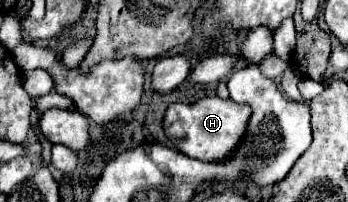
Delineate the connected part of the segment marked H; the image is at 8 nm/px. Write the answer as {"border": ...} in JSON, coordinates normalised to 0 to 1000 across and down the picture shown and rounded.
{"border":[[[629,475],[578,485],[560,515],[491,515],[474,554],[468,634],[480,683],[514,733],[514,752],[578,802],[647,802],[664,743],[687,723],[698,644],[710,644],[710,584],[721,584],[721,525],[635,495]]]}

